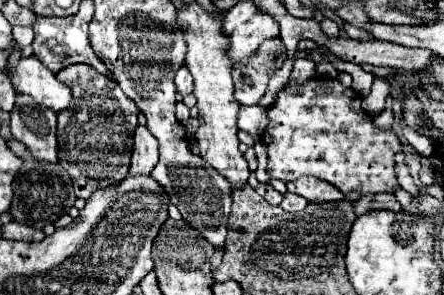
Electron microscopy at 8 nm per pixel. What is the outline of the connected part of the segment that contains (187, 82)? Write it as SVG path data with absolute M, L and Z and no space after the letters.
M185 65L177 71L177 75L175 75L175 85L177 85L177 91L179 91L181 95L189 95L189 93L193 91L193 77L191 77L191 73L189 73L189 69L187 69Z

